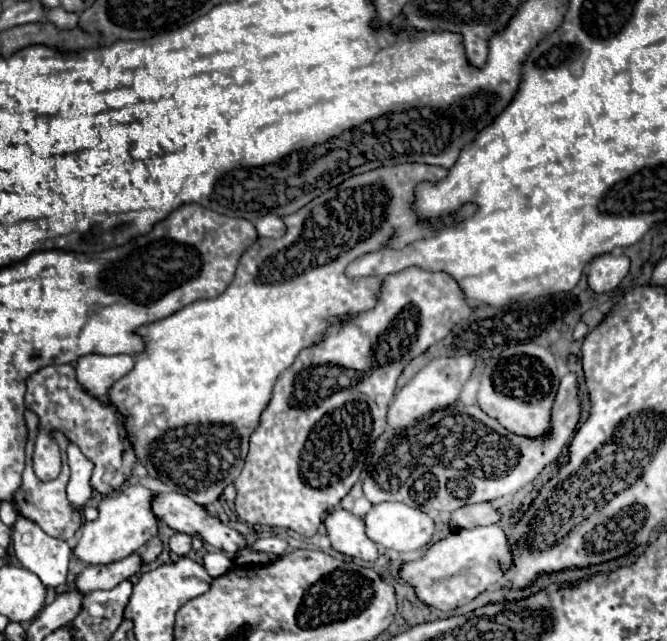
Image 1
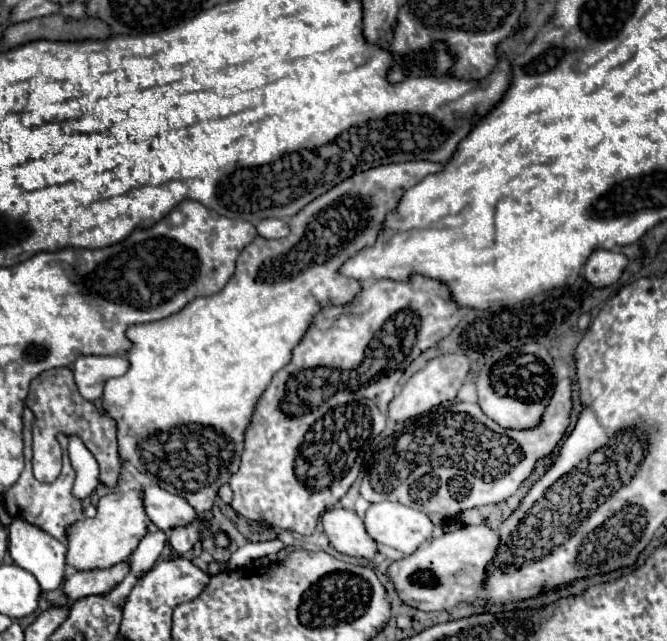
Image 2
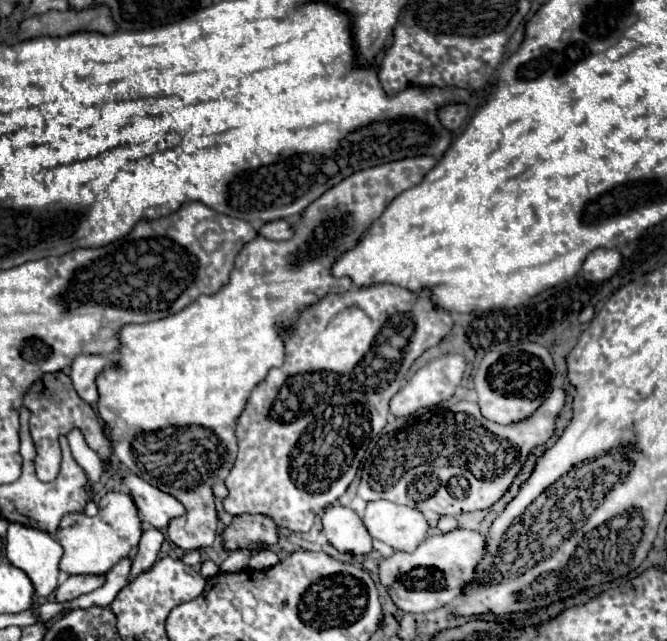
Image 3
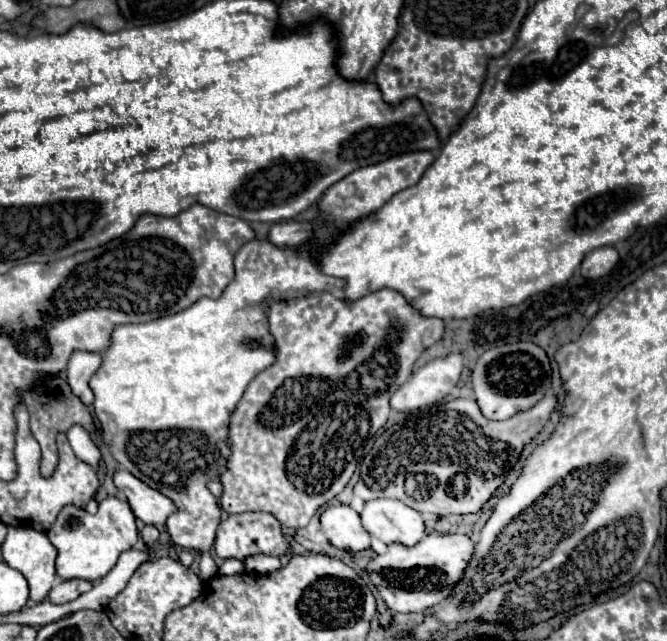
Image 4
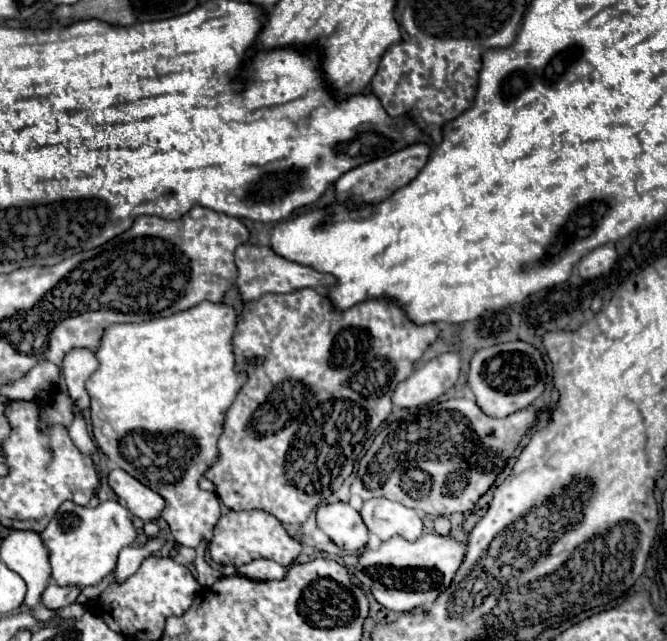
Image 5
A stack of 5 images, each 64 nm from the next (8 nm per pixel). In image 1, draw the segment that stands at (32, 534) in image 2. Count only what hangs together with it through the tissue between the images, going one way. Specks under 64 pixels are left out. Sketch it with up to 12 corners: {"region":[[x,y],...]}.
{"region":[[18,518],[12,550],[44,586],[66,582],[72,548]]}

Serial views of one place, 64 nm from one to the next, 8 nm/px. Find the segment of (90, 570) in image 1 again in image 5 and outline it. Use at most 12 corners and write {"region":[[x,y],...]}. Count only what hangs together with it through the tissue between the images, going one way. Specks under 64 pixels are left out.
{"region":[[48,584],[42,594],[46,608],[64,608],[76,602],[80,586]]}

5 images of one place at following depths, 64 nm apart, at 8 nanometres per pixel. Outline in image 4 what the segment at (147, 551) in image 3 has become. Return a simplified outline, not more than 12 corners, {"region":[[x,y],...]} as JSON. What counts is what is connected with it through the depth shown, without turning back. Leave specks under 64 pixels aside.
{"region":[[144,526],[140,536],[148,550],[160,540],[156,526]]}

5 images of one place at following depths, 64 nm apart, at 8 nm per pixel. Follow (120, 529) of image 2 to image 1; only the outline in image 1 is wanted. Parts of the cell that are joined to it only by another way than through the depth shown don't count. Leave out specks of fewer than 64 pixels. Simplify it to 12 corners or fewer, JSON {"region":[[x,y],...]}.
{"region":[[130,484],[84,522],[74,556],[122,560],[158,536],[154,492]]}

